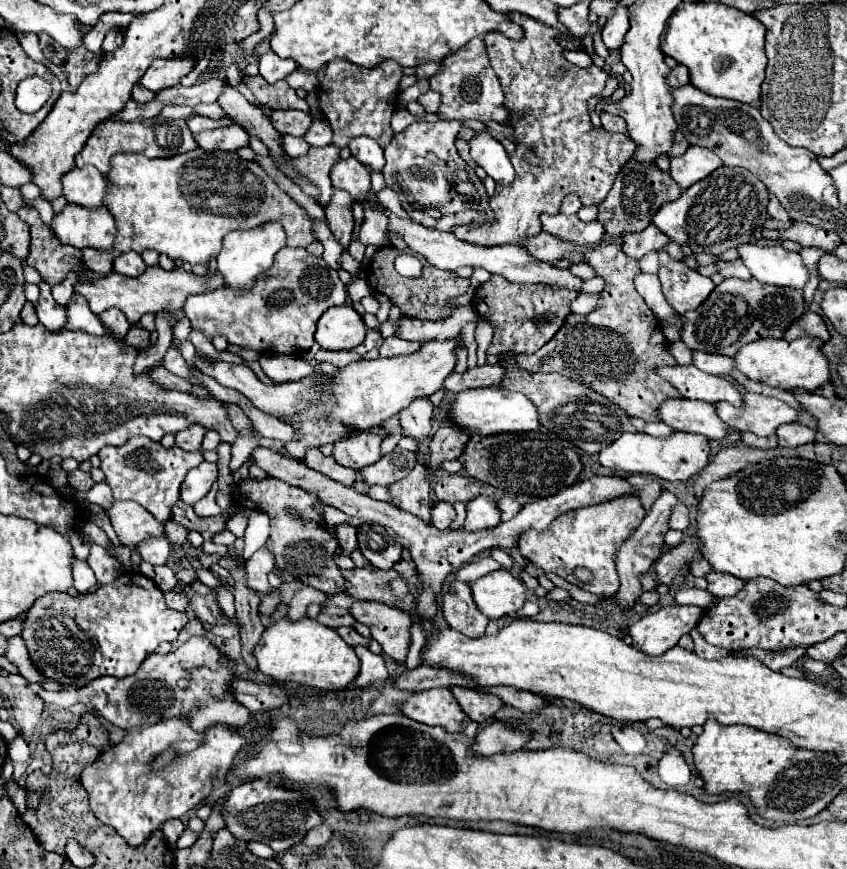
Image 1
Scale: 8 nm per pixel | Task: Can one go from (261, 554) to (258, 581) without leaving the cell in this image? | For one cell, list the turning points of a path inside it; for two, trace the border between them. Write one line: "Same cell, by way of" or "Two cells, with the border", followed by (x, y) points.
Same cell, by way of (262, 576)

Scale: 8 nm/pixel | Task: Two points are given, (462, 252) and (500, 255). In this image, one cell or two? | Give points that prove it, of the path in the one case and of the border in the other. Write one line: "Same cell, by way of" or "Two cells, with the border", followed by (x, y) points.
Same cell, by way of (481, 254)

